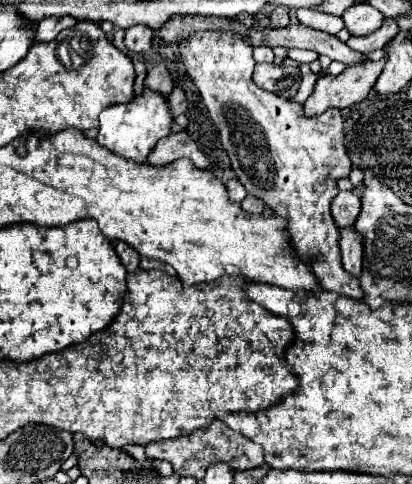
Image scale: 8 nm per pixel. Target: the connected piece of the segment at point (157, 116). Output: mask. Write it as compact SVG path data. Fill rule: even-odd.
M144 88L144 92L140 96L134 96L132 102L110 106L100 112L100 128L96 140L100 146L108 148L110 152L116 152L118 156L124 156L134 162L146 162L146 156L156 146L156 142L172 134L172 124L174 116L168 108L166 96Z

